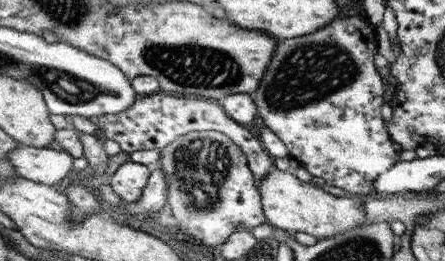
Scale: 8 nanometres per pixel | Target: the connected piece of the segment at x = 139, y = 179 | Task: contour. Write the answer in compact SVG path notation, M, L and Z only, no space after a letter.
M127 161L119 166L108 184L121 197L120 204L140 202L145 186L148 186L151 172L147 166Z

